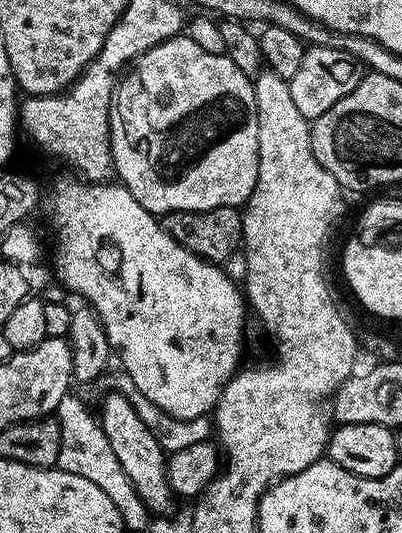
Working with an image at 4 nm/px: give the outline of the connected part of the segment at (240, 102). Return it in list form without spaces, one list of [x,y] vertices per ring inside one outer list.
[[[186,34],[169,38],[149,50],[145,50],[145,54],[141,54],[136,60],[131,61],[129,67],[120,76],[119,83],[115,86],[115,97],[111,99],[109,130],[111,131],[111,153],[115,162],[114,175],[117,177],[118,183],[127,188],[129,194],[133,194],[133,198],[137,198],[137,202],[141,202],[141,206],[145,206],[145,210],[149,210],[156,218],[162,218],[169,212],[204,212],[214,208],[239,208],[246,205],[247,199],[253,194],[255,183],[257,182],[257,162],[259,161],[259,151],[257,150],[257,102],[255,101],[255,85],[253,80],[246,77],[245,74],[241,74],[241,70],[237,70],[237,66],[233,66],[233,62],[226,54],[209,54],[209,50],[201,50],[201,46],[197,46],[197,42],[193,42],[190,36]]]

